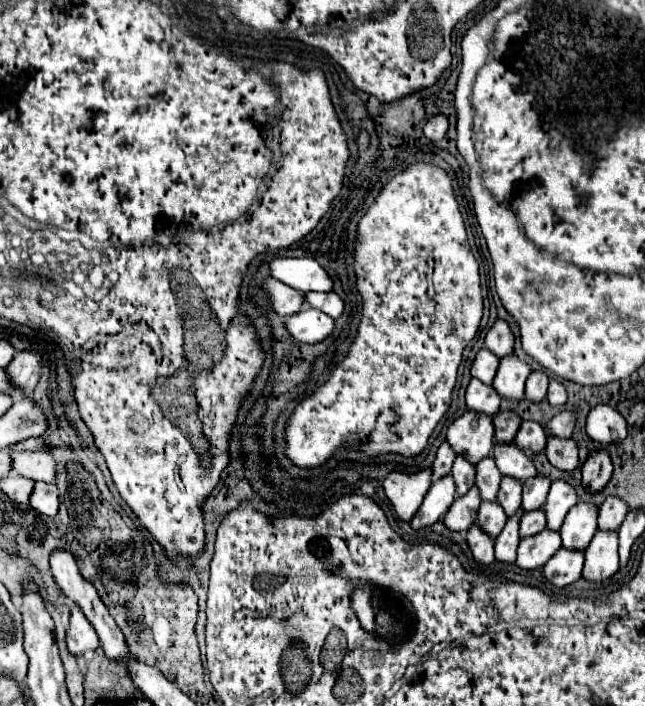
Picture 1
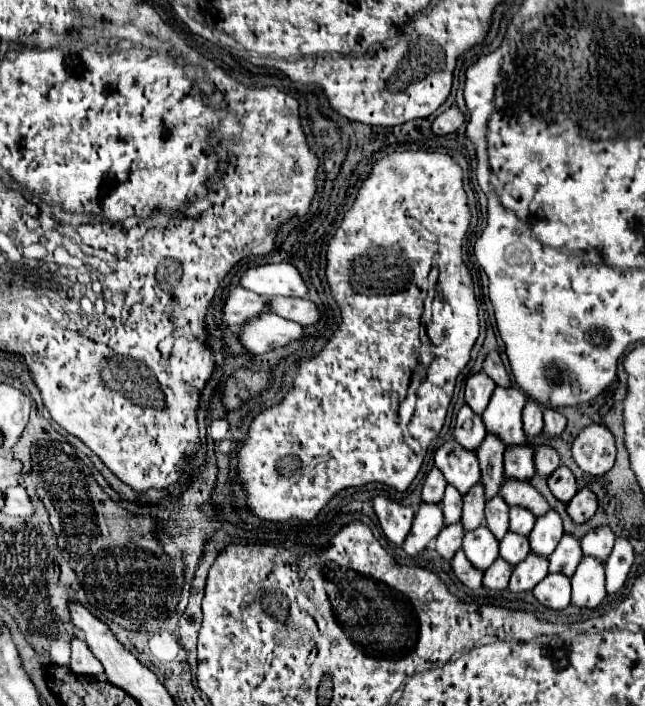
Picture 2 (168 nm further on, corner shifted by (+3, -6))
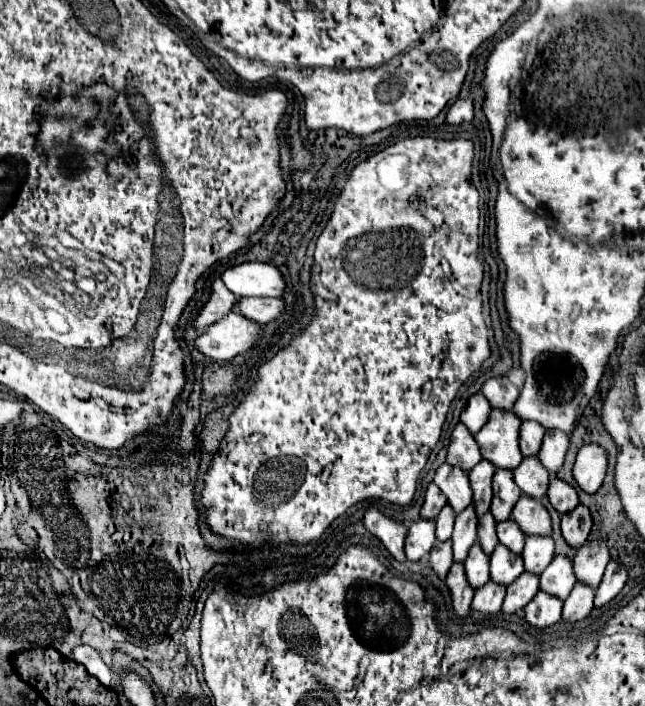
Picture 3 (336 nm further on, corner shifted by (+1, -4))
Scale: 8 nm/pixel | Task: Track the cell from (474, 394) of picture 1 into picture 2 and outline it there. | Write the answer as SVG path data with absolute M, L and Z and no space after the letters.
M467 405L461 407L461 411L457 413L457 421L455 421L455 433L453 439L467 451L477 451L477 447L481 445L481 441L485 439L485 431L483 431L483 421L479 415L475 415Z

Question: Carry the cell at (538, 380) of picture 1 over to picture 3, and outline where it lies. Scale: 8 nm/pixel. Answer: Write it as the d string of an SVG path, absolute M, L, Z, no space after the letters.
M525 421L525 423L521 425L519 443L521 443L521 451L523 451L523 455L539 453L543 433L545 433L545 429L543 429L541 425L537 425L537 421Z

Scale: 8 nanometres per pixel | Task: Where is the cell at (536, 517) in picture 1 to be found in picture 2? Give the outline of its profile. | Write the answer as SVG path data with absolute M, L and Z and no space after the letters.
M507 533L507 535L501 539L501 543L499 543L499 557L501 557L503 561L507 561L511 567L519 565L527 555L529 555L527 537Z

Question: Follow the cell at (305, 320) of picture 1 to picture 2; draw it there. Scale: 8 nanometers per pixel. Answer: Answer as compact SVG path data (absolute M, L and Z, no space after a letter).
M261 313L253 319L249 319L237 333L239 345L247 353L267 353L273 347L283 347L289 341L299 339L303 333L303 327L297 323L291 323L287 319L279 319L271 313Z

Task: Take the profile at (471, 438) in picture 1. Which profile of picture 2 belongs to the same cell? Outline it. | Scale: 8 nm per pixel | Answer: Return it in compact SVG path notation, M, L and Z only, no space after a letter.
M447 441L441 449L437 449L435 467L461 495L479 483L477 455L471 455L471 451L459 451L459 447L455 447L455 441Z

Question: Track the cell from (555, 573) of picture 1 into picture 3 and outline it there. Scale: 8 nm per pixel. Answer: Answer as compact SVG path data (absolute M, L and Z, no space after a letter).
M539 591L525 607L525 621L533 627L549 627L561 619L563 601L559 597L549 597L549 593Z

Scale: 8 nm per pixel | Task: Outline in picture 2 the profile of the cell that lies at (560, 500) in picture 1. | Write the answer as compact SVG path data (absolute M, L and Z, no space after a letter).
M551 509L547 515L543 515L543 519L537 519L533 531L527 535L527 541L529 541L531 553L539 557L549 557L555 551L561 537L563 537L561 519Z

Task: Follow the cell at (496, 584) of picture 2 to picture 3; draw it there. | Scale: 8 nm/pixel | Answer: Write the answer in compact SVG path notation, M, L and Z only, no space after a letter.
M489 581L485 583L485 587L475 591L471 609L479 611L479 613L499 613L501 611L501 601L505 597L505 587L501 585L491 585Z

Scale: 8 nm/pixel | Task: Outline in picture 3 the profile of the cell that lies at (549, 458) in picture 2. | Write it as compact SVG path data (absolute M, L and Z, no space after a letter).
M537 455L523 457L521 465L515 469L515 483L523 493L541 499L547 493L549 469L541 465L541 459Z

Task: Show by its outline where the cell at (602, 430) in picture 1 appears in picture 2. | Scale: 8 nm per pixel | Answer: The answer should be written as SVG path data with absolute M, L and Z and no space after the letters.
M603 425L585 427L573 441L573 459L591 477L605 475L615 463L615 439Z

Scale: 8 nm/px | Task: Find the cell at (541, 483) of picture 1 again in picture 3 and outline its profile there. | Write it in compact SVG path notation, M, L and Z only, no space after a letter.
M511 517L507 521L497 523L497 537L499 537L499 543L507 545L515 553L521 553L521 549L525 545L525 533L521 533L521 529L517 529L517 523Z

